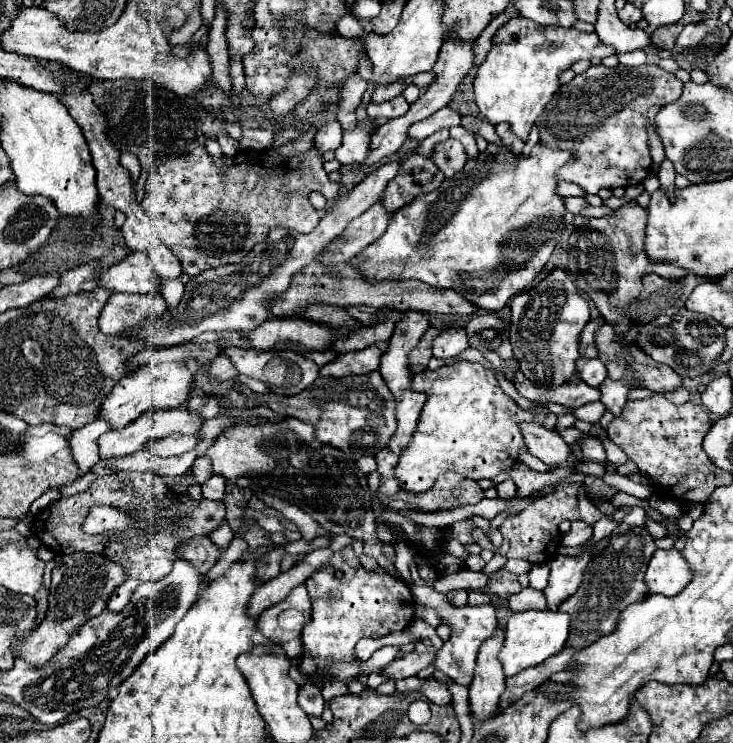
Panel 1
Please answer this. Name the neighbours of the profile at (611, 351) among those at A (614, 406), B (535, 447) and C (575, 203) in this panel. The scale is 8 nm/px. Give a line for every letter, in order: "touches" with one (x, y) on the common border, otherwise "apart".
A: touches (620, 380)
B: apart
C: apart

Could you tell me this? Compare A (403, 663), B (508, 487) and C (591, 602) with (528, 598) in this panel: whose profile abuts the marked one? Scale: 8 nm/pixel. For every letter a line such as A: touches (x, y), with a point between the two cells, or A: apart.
A: apart
B: apart
C: apart

